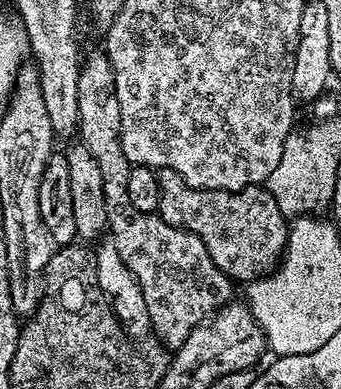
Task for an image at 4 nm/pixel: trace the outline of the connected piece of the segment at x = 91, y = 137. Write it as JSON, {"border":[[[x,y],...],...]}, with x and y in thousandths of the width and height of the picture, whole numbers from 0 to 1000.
{"border":[[[299,126],[240,152],[226,195],[226,288],[229,362],[273,391],[273,411],[296,432],[323,614],[402,730],[413,730],[413,761],[425,761],[425,792],[437,792],[452,866],[493,895],[519,895],[633,797],[680,774],[677,715],[625,679],[625,658],[613,658],[575,602],[496,578],[463,548],[402,545],[378,524],[372,476],[387,424],[367,401],[367,380],[355,380],[355,267],[343,267],[337,188]]]}

